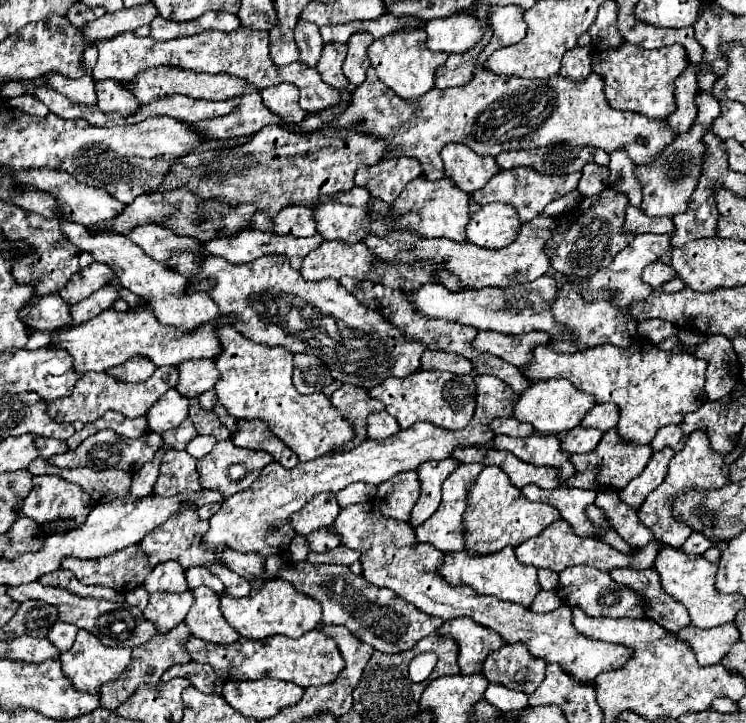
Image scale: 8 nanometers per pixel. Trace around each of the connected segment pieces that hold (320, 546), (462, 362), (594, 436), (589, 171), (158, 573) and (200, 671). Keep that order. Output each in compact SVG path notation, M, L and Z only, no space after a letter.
M328 527L310 533L306 537L306 541L310 543L310 551L312 553L322 553L322 551L328 551L328 549L338 547L338 537L330 537L330 529Z
M430 349L422 353L420 367L422 371L450 371L474 375L474 371L470 369L470 361L466 361L464 357L458 357L454 353L432 353Z
M578 427L578 429L572 429L568 431L562 441L560 441L560 447L568 453L590 453L596 449L598 441L602 439L602 431L598 429L584 429L584 427Z
M590 163L582 169L582 179L578 185L578 191L582 197L592 197L606 187L608 187L608 169L596 163Z
M174 561L158 563L150 575L144 581L144 587L148 593L154 591L170 591L170 593L184 593L188 589L186 585L186 573L184 569Z
M194 661L186 663L186 665L174 665L172 669L168 669L162 675L162 681L166 683L174 677L188 677L190 683L206 695L222 695L224 681L222 681L222 677L216 675L216 671L210 665L202 665L202 663L194 663Z

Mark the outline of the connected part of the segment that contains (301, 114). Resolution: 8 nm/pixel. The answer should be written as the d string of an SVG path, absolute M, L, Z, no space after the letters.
M286 83L268 87L262 91L264 105L280 117L280 125L288 131L296 131L296 127L306 119L306 111L298 105L298 87Z

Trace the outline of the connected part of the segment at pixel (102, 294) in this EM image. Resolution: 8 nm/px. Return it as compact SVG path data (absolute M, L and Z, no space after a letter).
M106 285L102 289L98 289L96 293L92 293L90 297L86 297L84 301L76 303L70 307L70 315L72 315L72 323L66 325L66 327L74 327L74 325L80 325L80 323L86 323L90 321L92 317L96 317L98 313L106 311L112 307L114 301L118 301L118 289L112 287L112 285Z

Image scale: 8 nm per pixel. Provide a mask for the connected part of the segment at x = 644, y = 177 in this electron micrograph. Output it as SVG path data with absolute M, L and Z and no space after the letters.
M698 93L696 105L698 105L698 117L696 117L694 125L690 127L690 131L678 135L676 141L668 149L664 149L652 165L640 165L634 169L634 175L642 185L640 209L648 217L674 217L676 213L686 211L686 203L690 201L690 195L694 193L694 189L698 185L704 151L706 151L706 147L702 147L702 135L710 129L712 121L718 117L720 105L708 93Z

